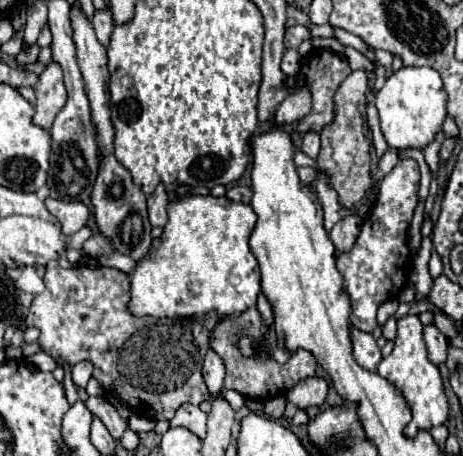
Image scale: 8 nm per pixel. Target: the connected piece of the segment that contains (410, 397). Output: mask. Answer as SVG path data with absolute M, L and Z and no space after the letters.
M403 316L397 320L397 338L395 348L391 356L383 358L377 366L377 374L383 376L387 382L391 382L395 388L399 388L413 412L413 420L405 428L405 436L415 436L417 430L429 430L433 426L439 426L447 420L447 396L443 388L443 380L439 374L439 368L429 362L427 348L423 342L423 326L419 322L419 316Z

